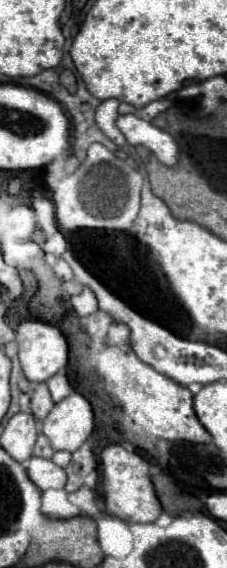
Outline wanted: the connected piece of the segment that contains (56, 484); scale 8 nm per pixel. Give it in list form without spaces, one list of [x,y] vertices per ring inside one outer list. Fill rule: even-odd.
[[[32,457],[28,461],[28,475],[30,479],[42,489],[64,489],[66,485],[66,471],[52,463],[52,459]]]

